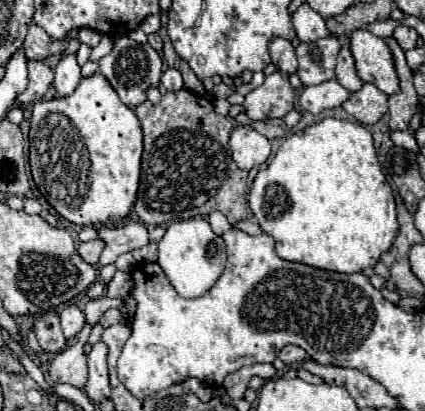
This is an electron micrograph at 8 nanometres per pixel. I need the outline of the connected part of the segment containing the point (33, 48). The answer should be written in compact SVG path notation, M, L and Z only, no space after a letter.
M31 23L29 27L29 33L27 33L27 39L23 43L23 49L25 49L25 55L27 59L37 59L37 61L43 61L47 57L57 57L61 55L61 51L65 49L67 41L53 41L45 29L41 29L39 25Z

